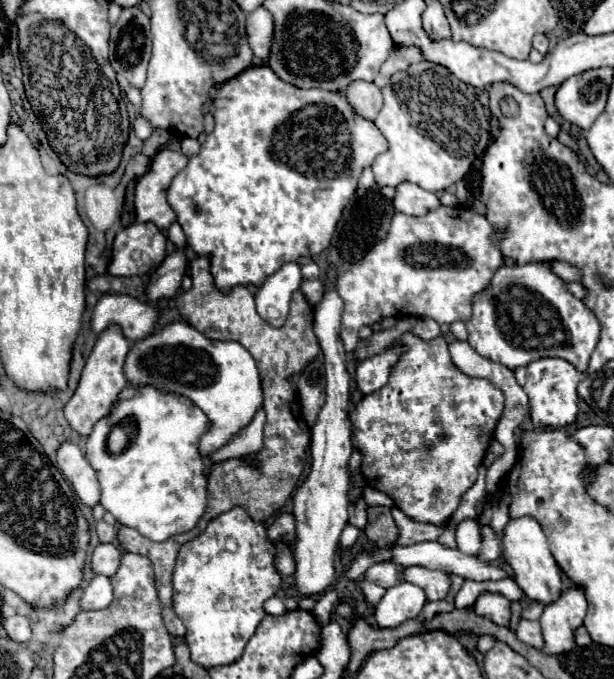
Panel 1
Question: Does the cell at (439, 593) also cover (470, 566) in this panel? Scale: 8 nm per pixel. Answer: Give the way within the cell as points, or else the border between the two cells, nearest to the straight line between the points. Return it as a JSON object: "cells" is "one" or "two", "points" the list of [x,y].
{"cells":"two","points":[[402,568],[419,565],[422,567],[427,567],[428,569],[444,571],[444,573],[449,574]]}

